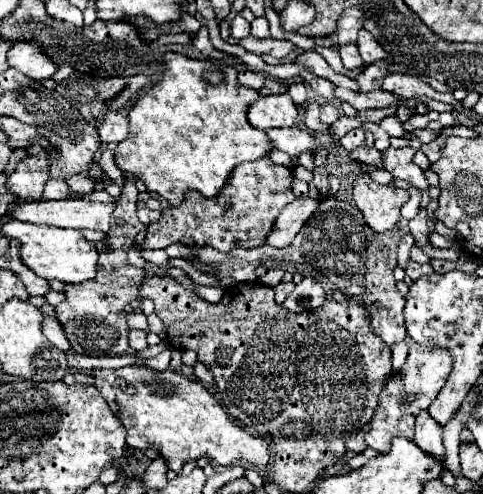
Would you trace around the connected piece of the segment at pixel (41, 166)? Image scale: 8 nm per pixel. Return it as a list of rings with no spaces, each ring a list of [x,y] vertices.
[[[41,151],[39,155],[27,155],[17,163],[17,169],[7,179],[7,187],[19,199],[41,201],[49,177],[49,155]]]

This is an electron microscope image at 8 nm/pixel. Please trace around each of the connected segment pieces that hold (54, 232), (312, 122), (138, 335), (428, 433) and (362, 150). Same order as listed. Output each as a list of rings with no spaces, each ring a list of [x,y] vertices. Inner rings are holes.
[[[11,219],[3,223],[1,233],[5,237],[13,237],[21,241],[21,259],[23,263],[35,271],[43,279],[57,279],[63,283],[83,283],[97,275],[97,247],[77,231],[77,229],[61,229],[61,227],[49,227],[49,225],[29,225],[17,219]]]
[[[305,101],[301,107],[303,107],[303,111],[305,111],[305,127],[307,127],[309,131],[319,133],[319,131],[325,131],[325,129],[327,129],[327,127],[319,121],[319,103],[315,103],[315,101]]]
[[[129,331],[129,343],[131,343],[131,347],[135,349],[135,351],[145,351],[149,345],[147,345],[147,341],[145,341],[145,331]]]
[[[421,411],[415,421],[415,437],[413,441],[427,453],[445,459],[445,447],[441,441],[441,425],[429,417],[429,411]]]
[[[357,147],[349,153],[351,159],[359,161],[359,163],[365,163],[365,165],[373,165],[373,167],[383,168],[383,161],[381,161],[381,153],[377,151],[375,147]]]

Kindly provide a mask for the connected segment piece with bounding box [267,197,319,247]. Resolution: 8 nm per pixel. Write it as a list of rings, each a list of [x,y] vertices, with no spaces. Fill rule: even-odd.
[[[311,197],[291,201],[279,213],[279,217],[277,217],[277,221],[275,221],[275,225],[273,225],[273,229],[271,229],[269,237],[267,237],[267,245],[273,245],[273,247],[291,245],[291,241],[301,231],[305,221],[317,209],[317,205],[319,205],[319,199],[311,199]]]

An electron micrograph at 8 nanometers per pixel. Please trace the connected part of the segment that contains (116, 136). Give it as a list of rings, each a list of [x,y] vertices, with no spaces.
[[[109,113],[103,121],[103,125],[99,127],[99,137],[101,143],[119,143],[125,141],[125,137],[129,135],[129,123],[127,117],[119,115],[119,113]]]

